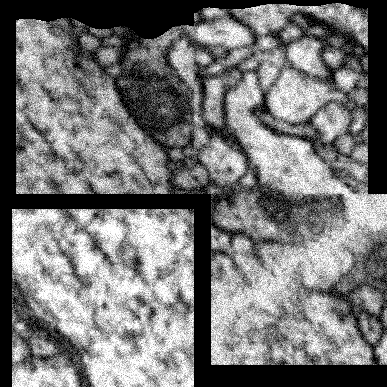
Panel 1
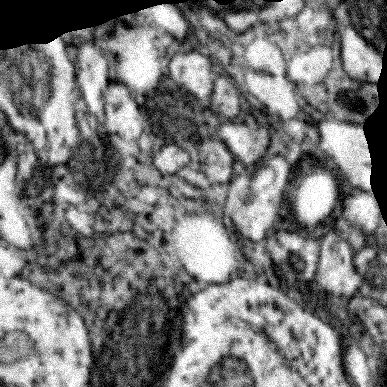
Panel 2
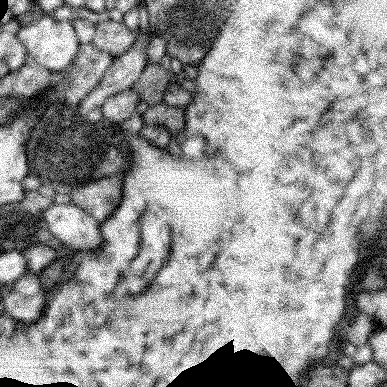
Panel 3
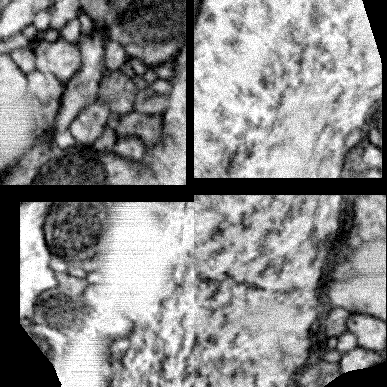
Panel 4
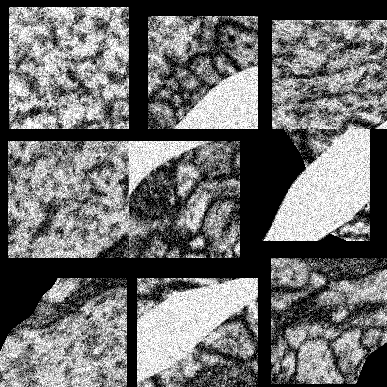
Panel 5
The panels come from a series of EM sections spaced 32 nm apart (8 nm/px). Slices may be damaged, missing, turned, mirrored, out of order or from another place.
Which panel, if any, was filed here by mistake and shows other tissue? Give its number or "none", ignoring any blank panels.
2

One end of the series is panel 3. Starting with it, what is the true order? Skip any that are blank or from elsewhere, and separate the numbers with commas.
3, 4, 5, 1

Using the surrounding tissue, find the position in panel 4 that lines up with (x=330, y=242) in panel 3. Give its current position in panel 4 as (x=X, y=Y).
(x=297, y=253)

